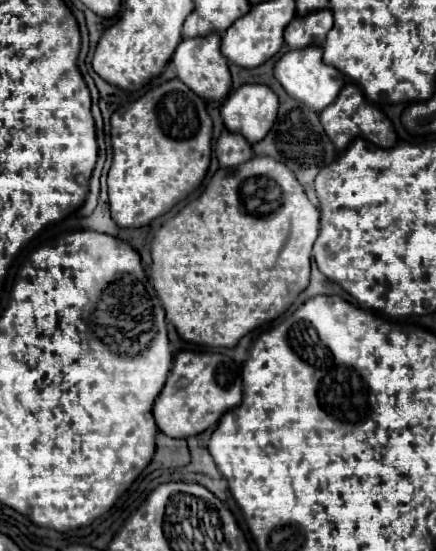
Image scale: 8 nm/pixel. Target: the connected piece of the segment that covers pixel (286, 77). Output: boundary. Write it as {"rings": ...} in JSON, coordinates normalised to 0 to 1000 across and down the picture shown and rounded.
{"rings":[[[704,83],[700,91],[663,91],[635,109],[631,127],[626,127],[631,142],[644,149],[654,167],[667,178],[700,185],[700,192],[709,192],[713,200],[727,200],[727,207],[736,200],[745,200],[745,192],[764,189],[773,171],[791,156],[791,138],[773,123],[741,116],[736,98],[741,98],[741,91],[732,83]]]}

